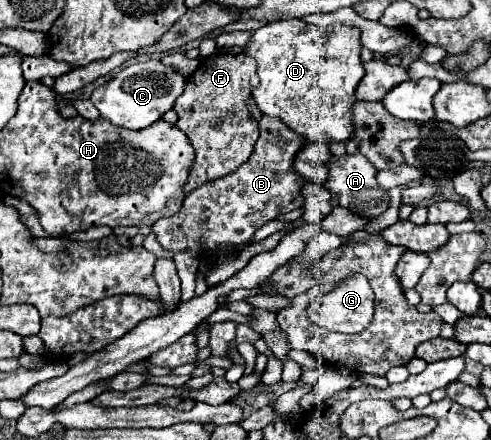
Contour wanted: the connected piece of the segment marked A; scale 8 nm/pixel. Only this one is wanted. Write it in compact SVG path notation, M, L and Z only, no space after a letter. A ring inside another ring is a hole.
M358 154L330 156L326 168L328 168L326 188L332 196L338 196L340 206L350 208L352 212L366 212L366 216L380 216L388 208L388 192L378 188L376 168L364 156Z

